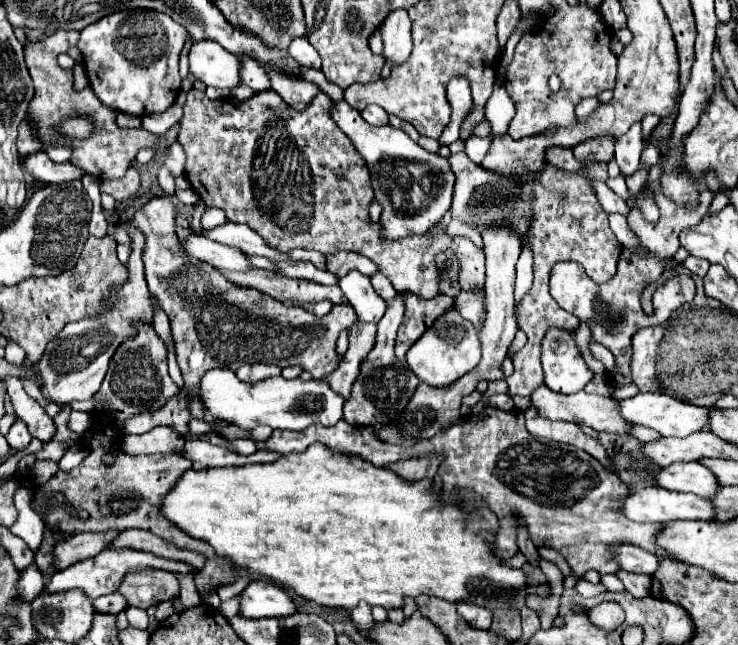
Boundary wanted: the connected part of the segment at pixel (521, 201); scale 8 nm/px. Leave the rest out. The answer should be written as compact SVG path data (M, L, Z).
M465 153L449 155L449 165L455 173L455 193L451 205L451 215L455 219L467 221L473 219L477 211L495 209L499 217L505 217L507 221L511 221L511 225L517 227L523 239L527 239L527 235L533 237L531 245L535 255L533 263L535 281L519 307L519 323L521 329L527 333L529 341L513 359L515 373L509 379L505 379L509 387L509 397L513 395L527 397L533 389L537 389L537 385L543 383L541 341L549 331L549 327L565 329L569 333L577 331L579 327L579 319L559 309L559 305L547 291L549 273L553 265L559 261L579 261L595 283L605 283L615 275L621 245L613 235L613 231L609 229L607 213L599 205L589 185L589 179L579 173L569 173L553 165L547 165L541 175L525 175L519 179L517 185L517 179L485 171L483 167L475 165Z

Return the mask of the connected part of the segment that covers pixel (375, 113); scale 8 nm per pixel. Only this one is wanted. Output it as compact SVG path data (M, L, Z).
M369 105L361 111L361 117L369 123L369 125L375 125L375 127L381 127L381 125L387 125L387 113L383 107L379 105Z

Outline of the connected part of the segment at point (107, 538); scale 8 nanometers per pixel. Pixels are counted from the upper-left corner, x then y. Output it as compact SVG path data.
M77 533L69 541L63 541L55 547L55 565L65 569L77 561L95 557L105 547L109 547L119 533Z

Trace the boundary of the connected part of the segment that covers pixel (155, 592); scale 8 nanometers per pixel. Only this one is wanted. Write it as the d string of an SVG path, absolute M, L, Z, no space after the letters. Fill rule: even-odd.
M147 569L141 573L127 575L123 585L119 587L119 593L127 597L129 605L149 609L153 603L177 599L181 591L179 579L173 573Z

